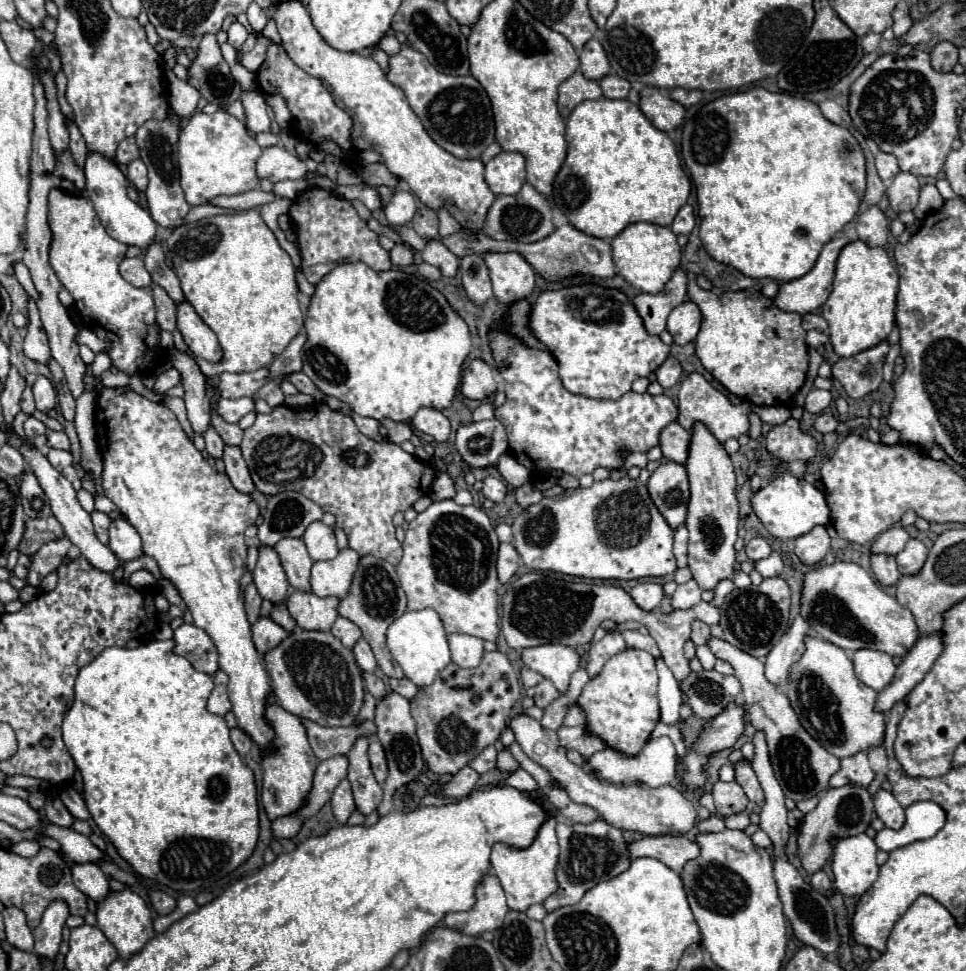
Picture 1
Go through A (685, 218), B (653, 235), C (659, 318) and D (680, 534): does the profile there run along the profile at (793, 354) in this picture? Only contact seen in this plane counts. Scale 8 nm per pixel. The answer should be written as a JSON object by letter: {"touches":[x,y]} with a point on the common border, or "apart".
{"A":"apart","B":"apart","C":{"touches":[686,290]},"D":"apart"}

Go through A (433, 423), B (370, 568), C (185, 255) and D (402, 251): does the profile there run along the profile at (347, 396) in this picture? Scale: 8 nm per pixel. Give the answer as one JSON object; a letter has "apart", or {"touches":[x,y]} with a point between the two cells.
{"A":{"touches":[426,407]},"B":"apart","C":{"touches":[304,320]},"D":{"touches":[400,268]}}

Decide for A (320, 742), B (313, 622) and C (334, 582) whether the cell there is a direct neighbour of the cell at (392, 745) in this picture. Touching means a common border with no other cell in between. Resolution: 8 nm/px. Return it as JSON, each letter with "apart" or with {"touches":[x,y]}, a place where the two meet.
{"A":{"touches":[374,728]},"B":"apart","C":"apart"}

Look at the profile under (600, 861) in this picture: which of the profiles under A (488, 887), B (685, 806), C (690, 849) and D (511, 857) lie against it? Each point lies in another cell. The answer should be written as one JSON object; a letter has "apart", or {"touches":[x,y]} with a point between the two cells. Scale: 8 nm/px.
{"A":"apart","B":{"touches":[612,824]},"C":{"touches":[628,851]},"D":{"touches":[557,862]}}

